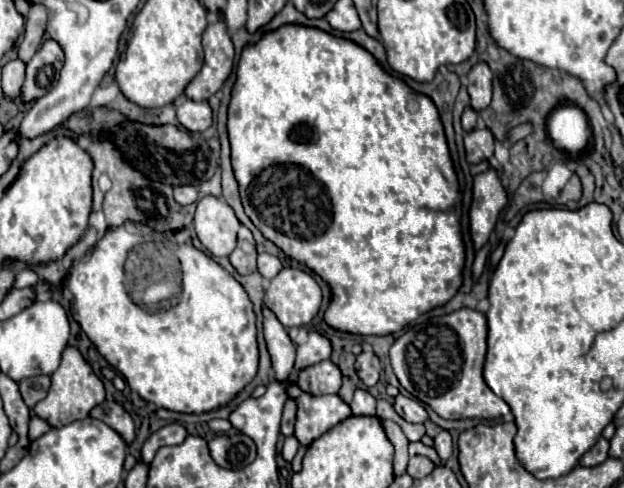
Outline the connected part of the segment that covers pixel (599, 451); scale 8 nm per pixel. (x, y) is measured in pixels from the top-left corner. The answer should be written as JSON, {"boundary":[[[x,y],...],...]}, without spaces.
{"boundary":[[[600,437],[598,441],[596,441],[596,445],[590,449],[590,451],[586,451],[582,457],[580,457],[580,465],[584,465],[584,467],[594,467],[594,465],[600,465],[600,463],[604,463],[606,459],[608,459],[608,441],[604,439],[604,437]]]}

